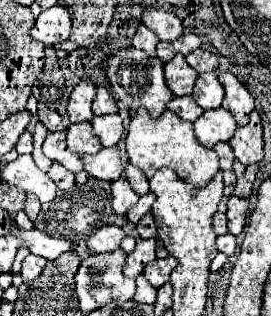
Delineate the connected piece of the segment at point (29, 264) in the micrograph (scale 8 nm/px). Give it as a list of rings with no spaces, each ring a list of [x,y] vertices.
[[[27,255],[25,261],[23,261],[23,267],[21,267],[21,277],[23,281],[33,281],[35,277],[41,275],[43,267],[45,267],[47,261],[43,261],[41,257],[35,257],[35,255]]]

